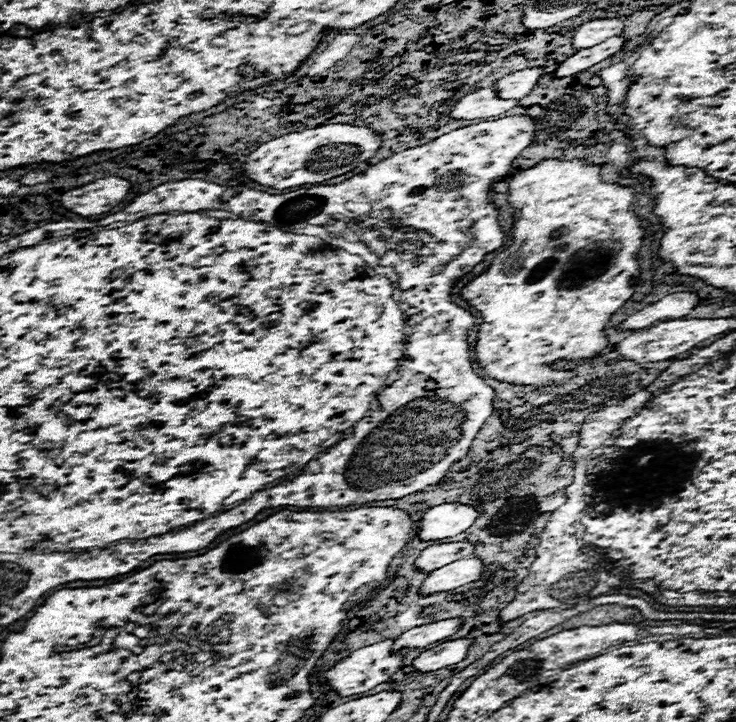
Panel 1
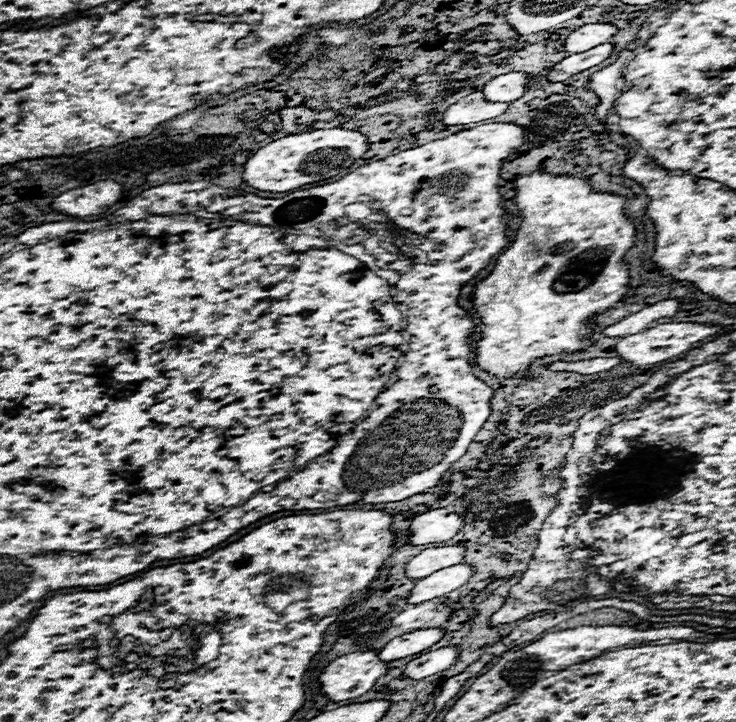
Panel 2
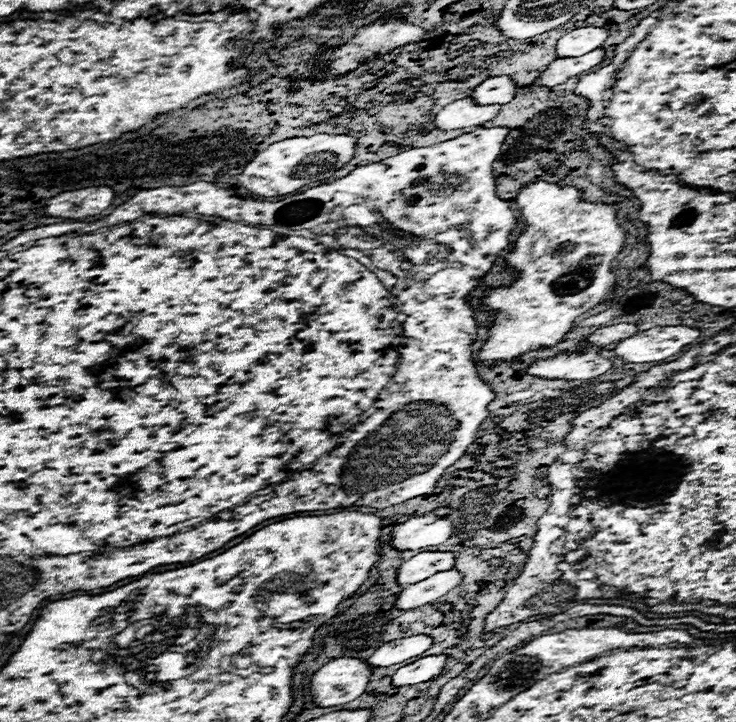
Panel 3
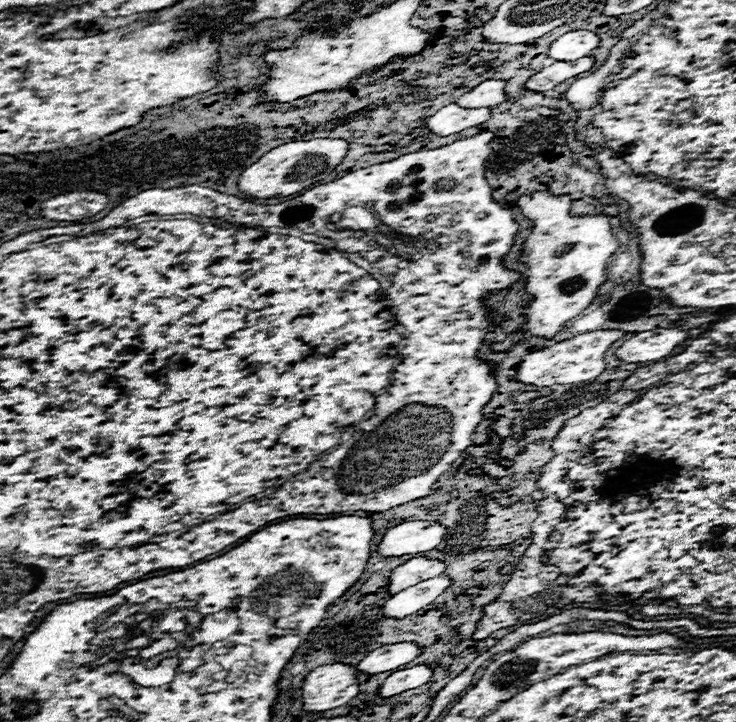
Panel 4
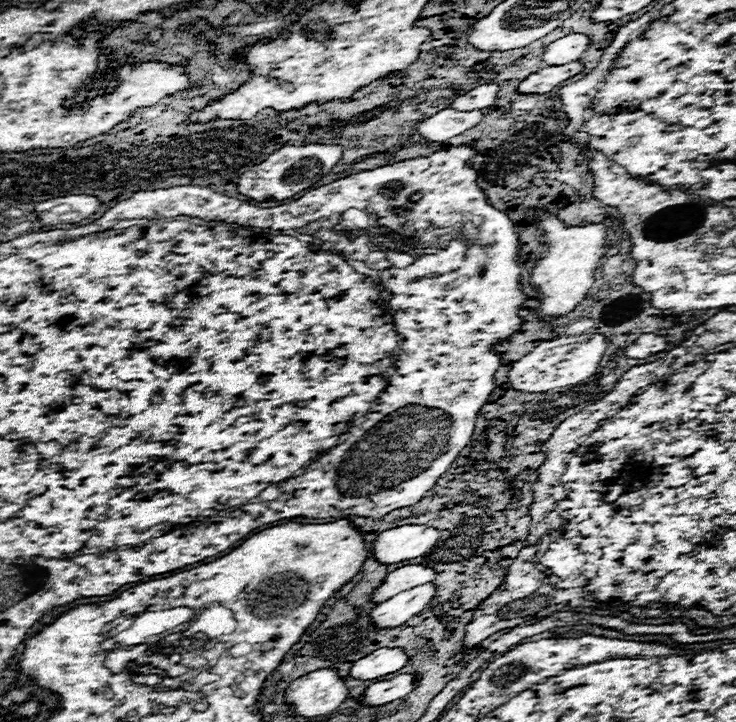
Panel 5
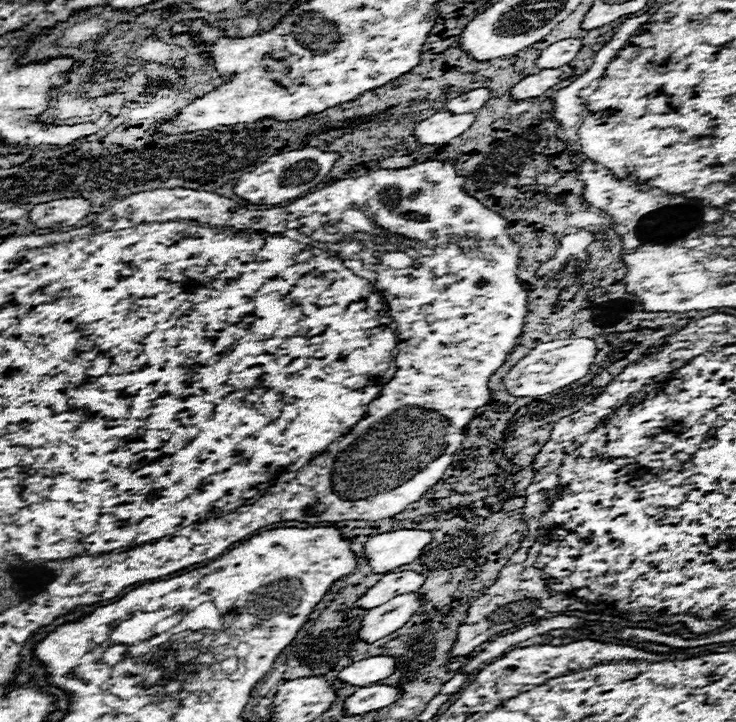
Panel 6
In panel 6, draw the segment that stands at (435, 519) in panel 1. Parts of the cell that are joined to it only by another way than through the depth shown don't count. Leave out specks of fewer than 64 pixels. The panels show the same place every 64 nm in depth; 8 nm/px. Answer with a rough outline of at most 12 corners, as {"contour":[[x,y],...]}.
{"contour":[[394,530],[362,550],[374,574],[414,562],[430,532]]}

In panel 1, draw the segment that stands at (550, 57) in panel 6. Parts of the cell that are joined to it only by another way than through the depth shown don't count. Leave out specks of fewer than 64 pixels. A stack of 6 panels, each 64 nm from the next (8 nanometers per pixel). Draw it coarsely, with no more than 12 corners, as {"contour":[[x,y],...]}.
{"contour":[[618,18],[592,20],[582,24],[572,46],[592,48],[622,34]]}

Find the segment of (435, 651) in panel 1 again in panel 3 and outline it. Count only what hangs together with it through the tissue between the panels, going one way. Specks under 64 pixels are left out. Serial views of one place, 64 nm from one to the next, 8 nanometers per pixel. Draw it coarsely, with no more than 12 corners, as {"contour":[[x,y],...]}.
{"contour":[[446,656],[420,658],[392,676],[392,686],[416,686],[442,672]]}

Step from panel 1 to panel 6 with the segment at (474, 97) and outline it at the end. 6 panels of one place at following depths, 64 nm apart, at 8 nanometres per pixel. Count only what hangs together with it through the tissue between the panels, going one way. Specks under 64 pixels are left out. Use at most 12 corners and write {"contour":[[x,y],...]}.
{"contour":[[436,112],[416,124],[420,144],[448,144],[474,122],[474,114]]}

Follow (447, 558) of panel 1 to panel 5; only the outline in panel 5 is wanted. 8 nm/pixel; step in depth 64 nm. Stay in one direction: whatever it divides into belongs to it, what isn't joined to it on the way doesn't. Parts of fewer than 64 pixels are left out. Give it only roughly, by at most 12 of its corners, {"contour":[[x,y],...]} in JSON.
{"contour":[[402,566],[372,592],[374,604],[432,582],[426,566]]}

